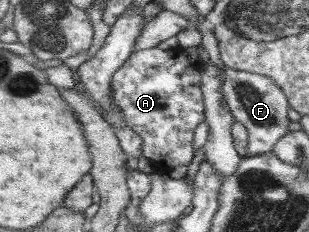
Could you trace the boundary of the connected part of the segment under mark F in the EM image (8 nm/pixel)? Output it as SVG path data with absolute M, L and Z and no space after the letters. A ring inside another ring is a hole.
M228 67L223 68L223 70L225 74L224 83L222 86L224 100L226 101L226 104L228 105L228 108L230 109L230 111L233 113L233 116L236 118L236 121L243 124L247 128L247 131L249 132L249 135L250 135L250 138L249 138L250 143L248 146L248 156L243 156L243 159L245 157L252 157L252 156L257 156L258 154L265 154L265 153L271 152L275 148L275 145L279 141L281 141L287 134L289 134L289 132L291 132L291 128L289 128L289 126L291 126L291 118L289 118L290 102L289 102L288 96L286 95L286 92L283 90L283 88L281 88L281 86L279 86L279 84L277 84L277 82L275 82L275 80L273 80L273 78L269 78L269 76L265 76L264 74L252 73L251 71L247 72L243 70L241 71L233 70L233 68L228 68Z

